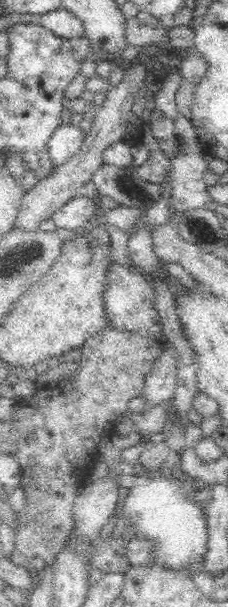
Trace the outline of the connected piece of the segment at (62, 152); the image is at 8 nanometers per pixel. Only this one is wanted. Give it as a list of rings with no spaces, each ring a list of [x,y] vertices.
[[[62,123],[48,140],[48,147],[52,157],[54,157],[56,166],[64,164],[71,156],[78,154],[84,139],[86,130],[78,124]]]

